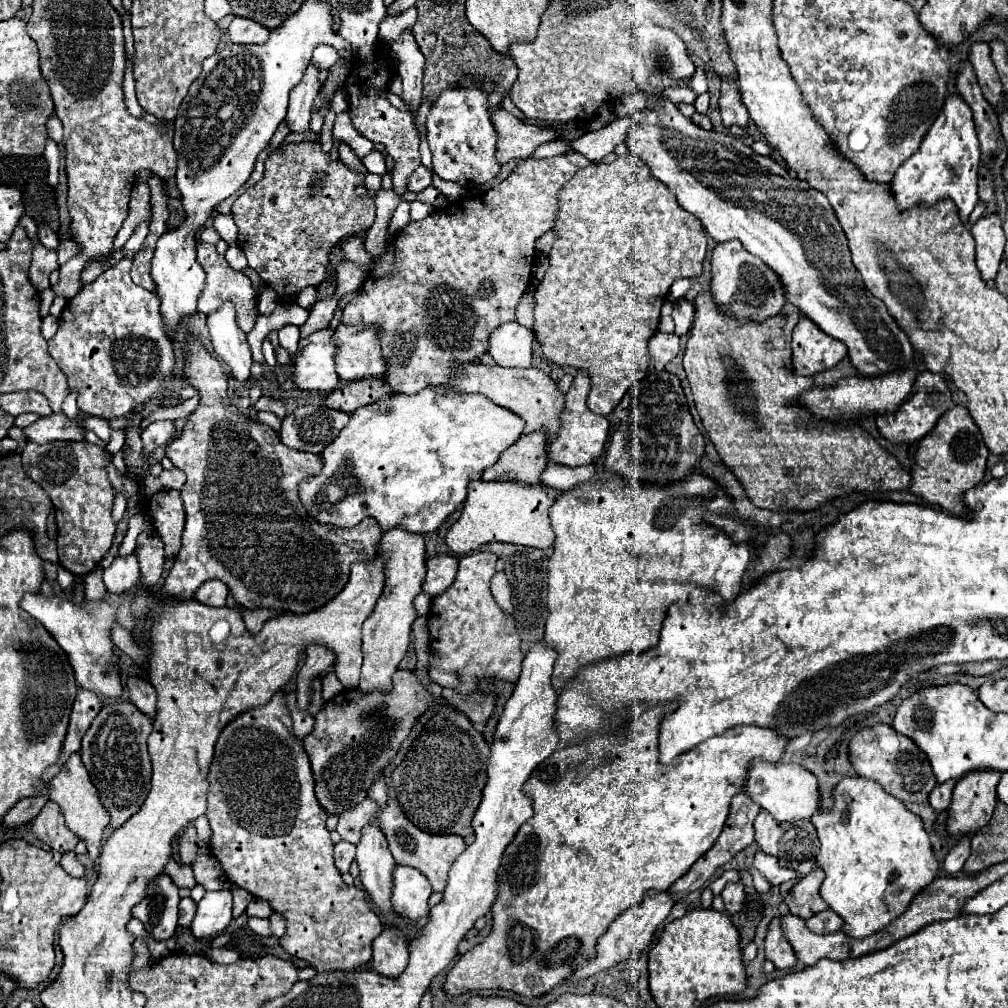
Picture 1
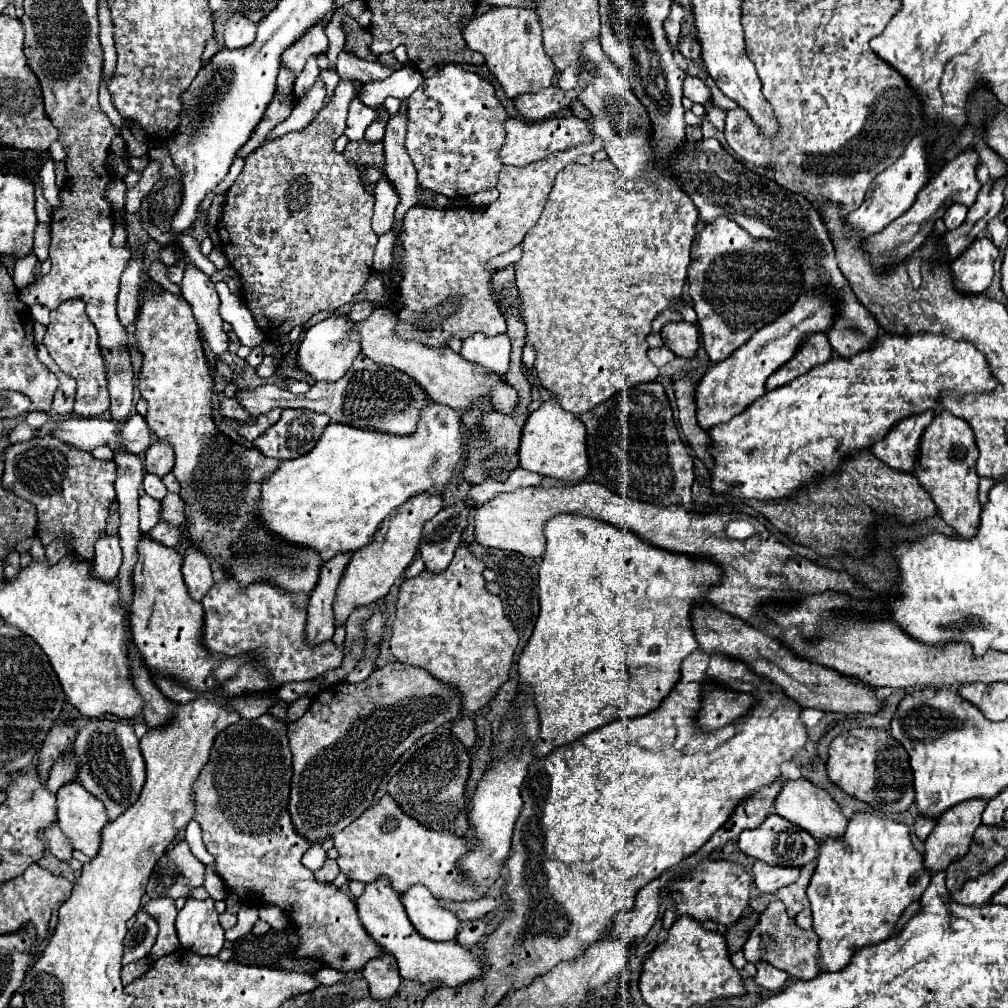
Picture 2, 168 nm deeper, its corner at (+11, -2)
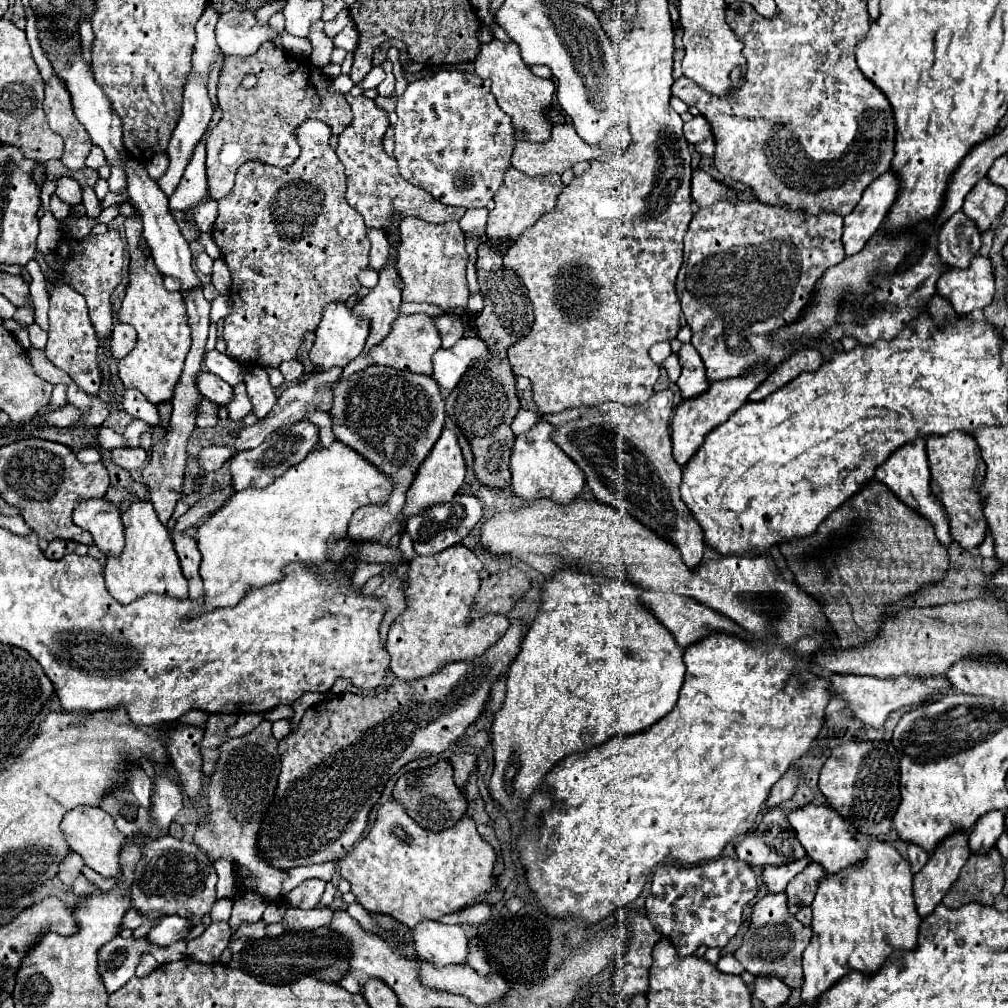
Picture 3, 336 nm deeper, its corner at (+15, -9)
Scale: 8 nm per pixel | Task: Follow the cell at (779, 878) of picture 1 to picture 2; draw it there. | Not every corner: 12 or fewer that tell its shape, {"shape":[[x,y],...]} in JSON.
{"shape":[[753,862],[759,892],[775,894],[799,878],[799,868]]}

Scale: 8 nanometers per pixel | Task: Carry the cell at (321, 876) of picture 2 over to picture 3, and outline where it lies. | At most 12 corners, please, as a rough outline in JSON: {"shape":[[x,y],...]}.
{"shape":[[307,879],[285,895],[289,907],[313,909],[325,891],[323,879]]}

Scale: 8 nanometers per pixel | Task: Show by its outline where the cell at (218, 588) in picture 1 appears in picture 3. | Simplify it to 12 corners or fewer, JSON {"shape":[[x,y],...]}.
{"shape":[[171,535],[189,599],[203,595],[201,553],[191,535]]}

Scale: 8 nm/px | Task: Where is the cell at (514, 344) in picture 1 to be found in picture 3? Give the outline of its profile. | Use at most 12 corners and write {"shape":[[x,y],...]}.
{"shape":[[477,335],[433,355],[433,379],[451,391],[471,367],[489,361]]}

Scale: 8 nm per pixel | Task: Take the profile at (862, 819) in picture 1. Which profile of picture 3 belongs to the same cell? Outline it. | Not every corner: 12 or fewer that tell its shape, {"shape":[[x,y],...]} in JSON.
{"shape":[[889,841],[827,873],[803,1001],[913,949],[913,873]]}

